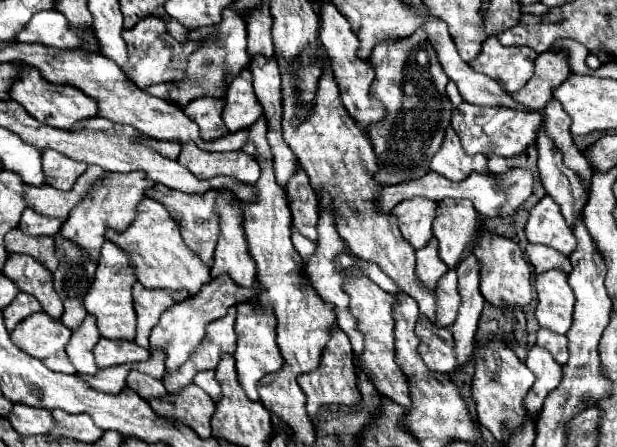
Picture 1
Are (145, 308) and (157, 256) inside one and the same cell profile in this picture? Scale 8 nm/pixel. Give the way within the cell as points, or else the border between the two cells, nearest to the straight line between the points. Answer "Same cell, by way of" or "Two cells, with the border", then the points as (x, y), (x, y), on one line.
Two cells, with the border (137, 281), (140, 282), (142, 286), (151, 289), (161, 288), (175, 291), (186, 289), (189, 290), (189, 297)

